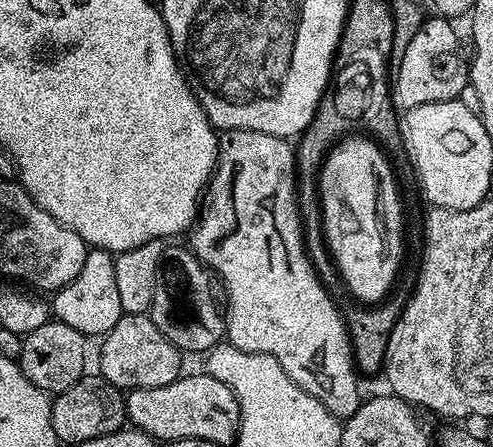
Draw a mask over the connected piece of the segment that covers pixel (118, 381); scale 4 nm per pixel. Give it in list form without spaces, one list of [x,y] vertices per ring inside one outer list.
[[[127,313],[121,316],[119,323],[105,334],[101,345],[100,376],[110,381],[116,389],[154,389],[167,387],[175,378],[182,376],[182,350],[170,341],[155,327],[152,316],[143,313]]]

